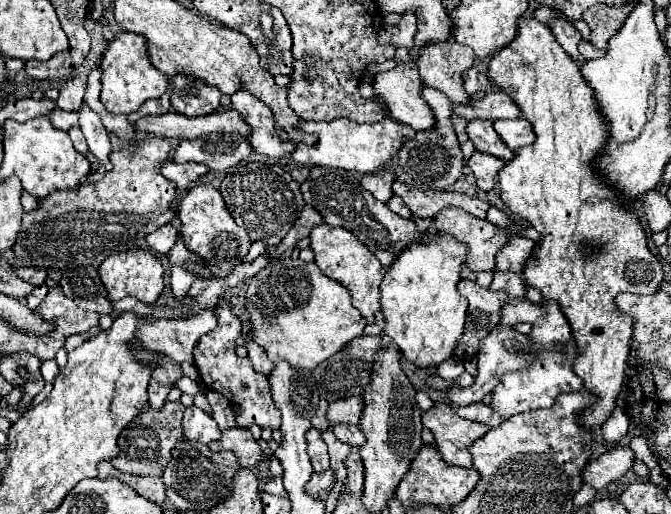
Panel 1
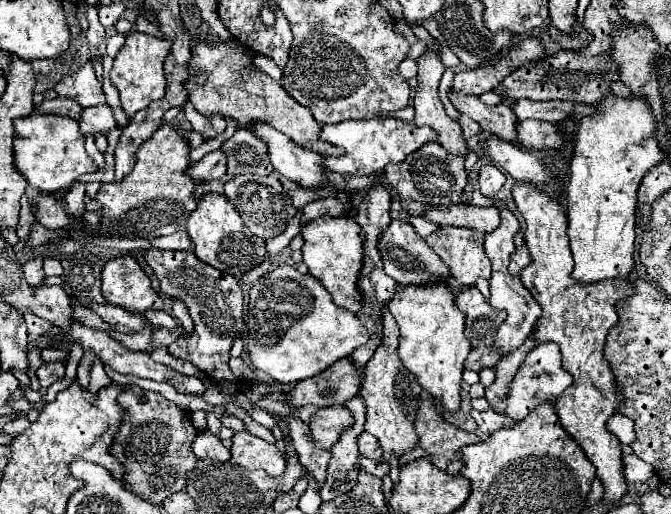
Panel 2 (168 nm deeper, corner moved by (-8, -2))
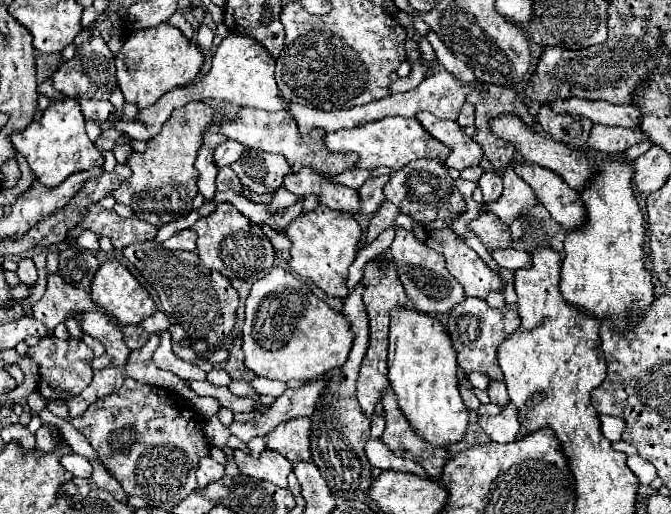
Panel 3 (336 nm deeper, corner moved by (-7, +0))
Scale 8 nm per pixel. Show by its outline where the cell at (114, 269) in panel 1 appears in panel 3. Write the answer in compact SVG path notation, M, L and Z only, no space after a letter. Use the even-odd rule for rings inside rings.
M107 261L101 265L91 281L91 299L103 309L103 313L115 317L119 325L137 325L141 319L157 311L149 293L139 285L139 281L129 273L129 269L119 261Z

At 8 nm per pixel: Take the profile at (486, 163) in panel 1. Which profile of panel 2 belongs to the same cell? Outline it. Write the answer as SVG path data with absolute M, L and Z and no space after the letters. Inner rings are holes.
M488 163L480 169L478 183L480 183L480 191L484 197L494 197L500 191L500 187L504 185L504 181L506 181L506 177L496 165Z

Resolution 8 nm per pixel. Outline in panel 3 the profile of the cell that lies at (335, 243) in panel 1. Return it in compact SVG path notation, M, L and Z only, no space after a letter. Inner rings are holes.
M319 205L315 211L303 211L285 227L285 235L291 239L291 259L289 267L299 277L313 281L329 297L347 297L347 269L355 261L357 243L361 239L361 227L347 213L329 211L329 207Z

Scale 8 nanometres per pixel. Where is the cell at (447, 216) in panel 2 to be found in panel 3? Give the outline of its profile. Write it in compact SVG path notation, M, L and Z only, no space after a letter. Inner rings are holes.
M481 213L477 219L473 219L469 225L469 231L473 231L481 243L489 249L489 251L495 251L495 249L509 249L511 247L511 231L509 227L503 225L503 221L493 215L493 213Z

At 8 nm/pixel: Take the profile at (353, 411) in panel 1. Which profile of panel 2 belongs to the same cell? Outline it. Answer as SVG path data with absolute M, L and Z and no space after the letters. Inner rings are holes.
M344 405L324 407L318 409L318 413L312 417L310 431L320 447L330 449L338 441L338 435L342 435L342 431L350 427L350 423L354 423L354 415L350 415Z

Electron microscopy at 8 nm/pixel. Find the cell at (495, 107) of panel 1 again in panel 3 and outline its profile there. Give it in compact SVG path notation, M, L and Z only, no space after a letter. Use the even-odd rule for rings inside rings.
M565 99L555 101L551 107L557 113L583 115L591 123L609 127L637 127L641 123L641 111L635 105L613 105L607 101L585 101L585 99Z

